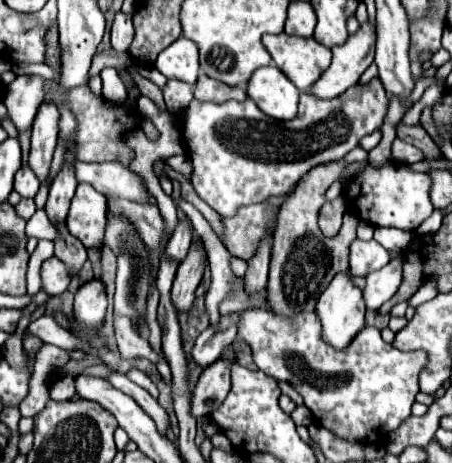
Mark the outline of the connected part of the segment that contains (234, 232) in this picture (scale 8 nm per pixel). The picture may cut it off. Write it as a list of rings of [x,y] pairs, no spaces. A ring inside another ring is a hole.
[[[249,205],[241,207],[235,217],[223,219],[225,223],[225,247],[231,255],[249,259],[257,249],[257,243],[267,235],[269,221],[275,221],[277,207],[273,205]]]

